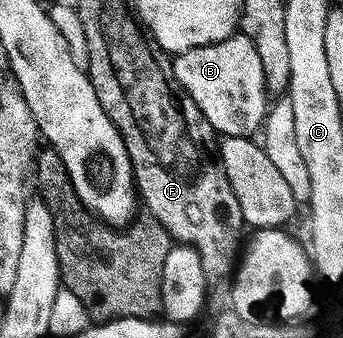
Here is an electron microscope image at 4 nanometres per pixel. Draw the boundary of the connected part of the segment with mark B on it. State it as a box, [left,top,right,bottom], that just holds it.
[171,31,267,137]

